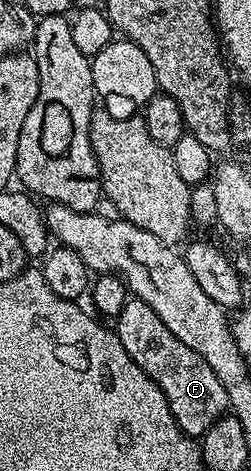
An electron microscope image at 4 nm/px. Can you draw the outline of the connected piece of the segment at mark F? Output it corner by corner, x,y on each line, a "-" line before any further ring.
127,297
124,308
116,319
116,333
120,344
124,344
124,352
136,360
136,364
156,383
160,392
168,400
168,408
176,420
176,424
184,433
200,436
214,421
230,409
228,392
224,392
224,384
208,368
208,360
204,360
188,344
176,340
164,320
144,304
144,300

